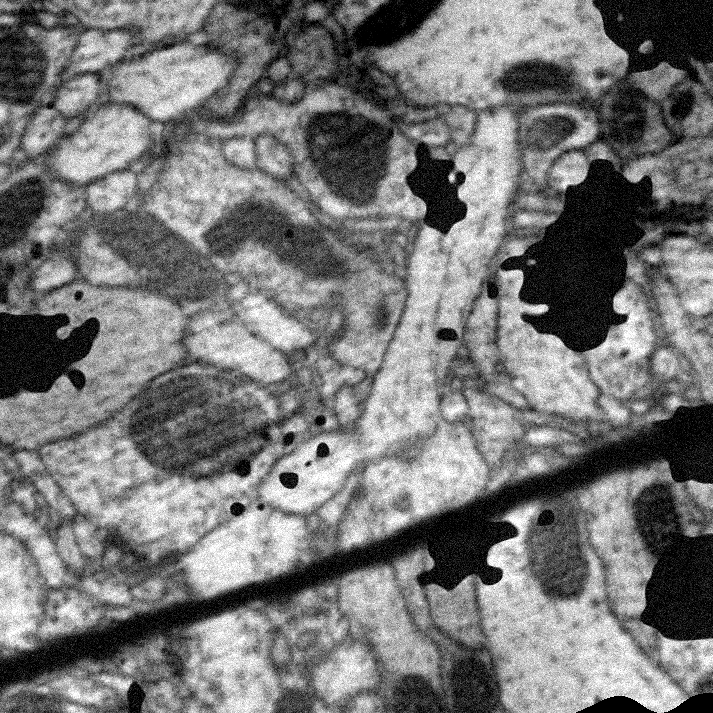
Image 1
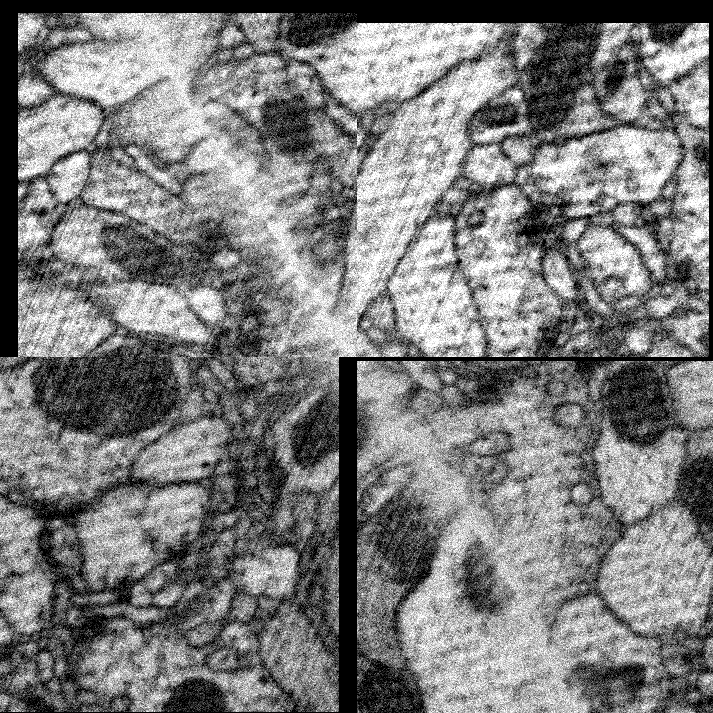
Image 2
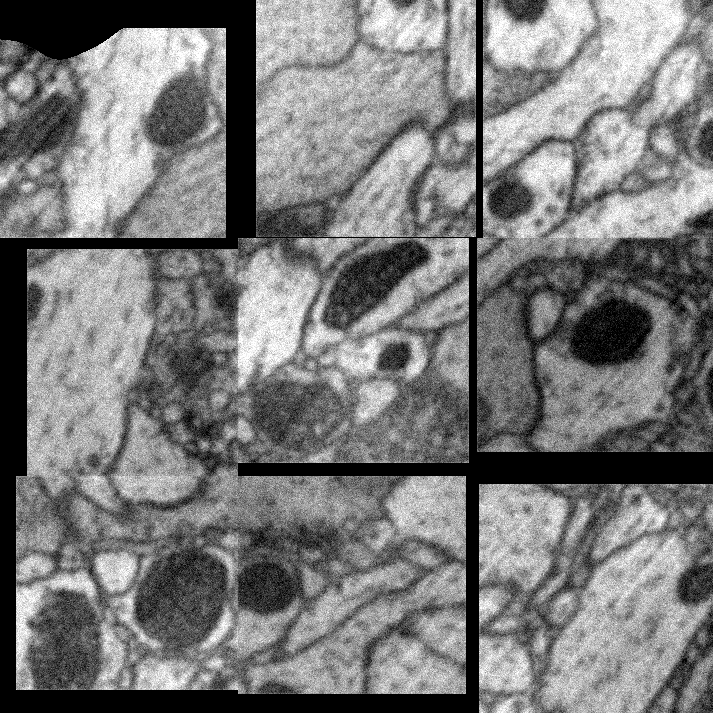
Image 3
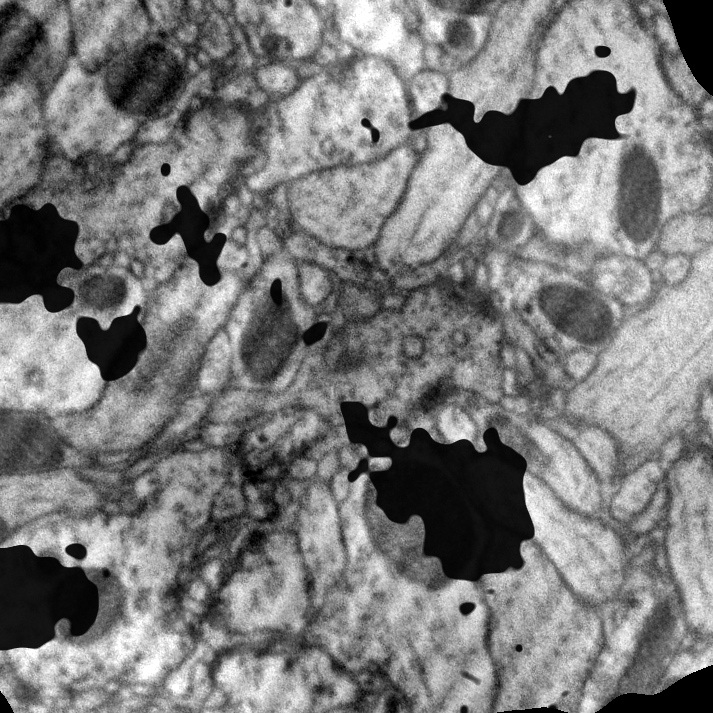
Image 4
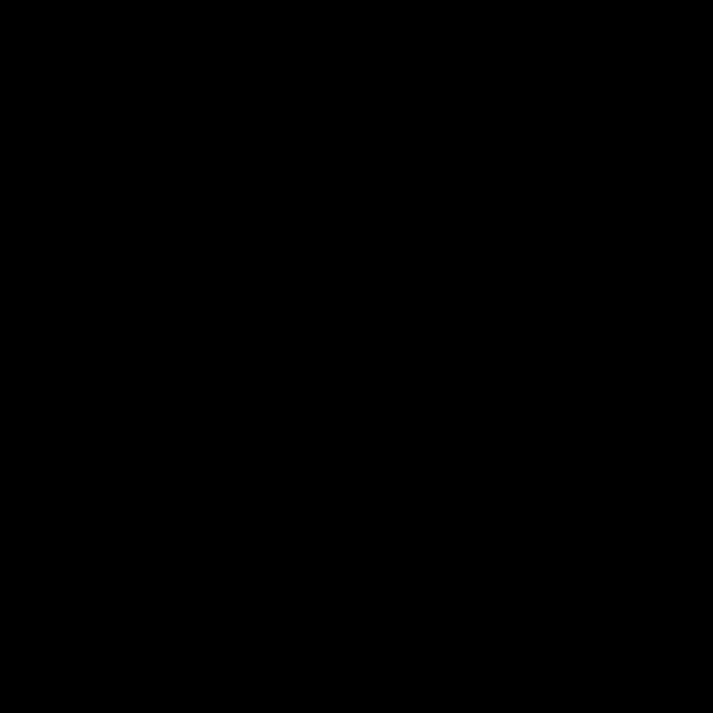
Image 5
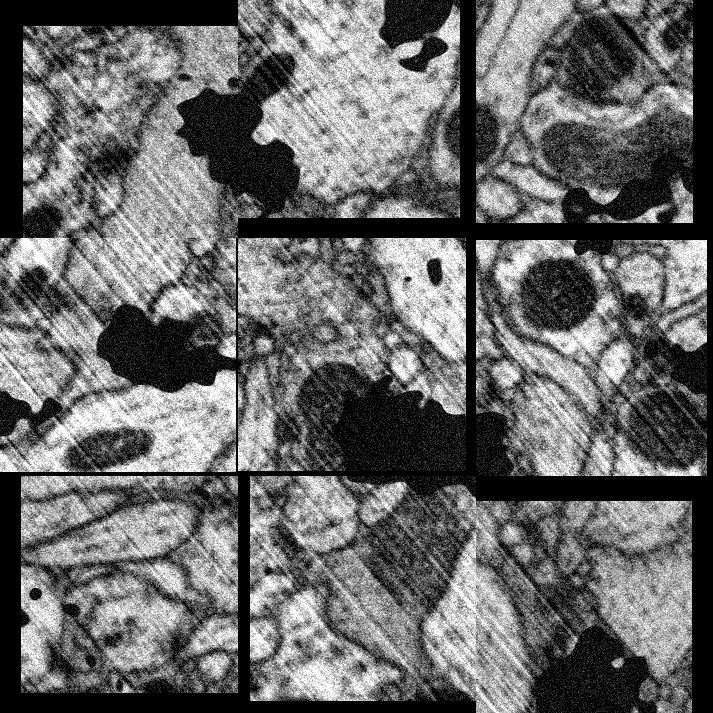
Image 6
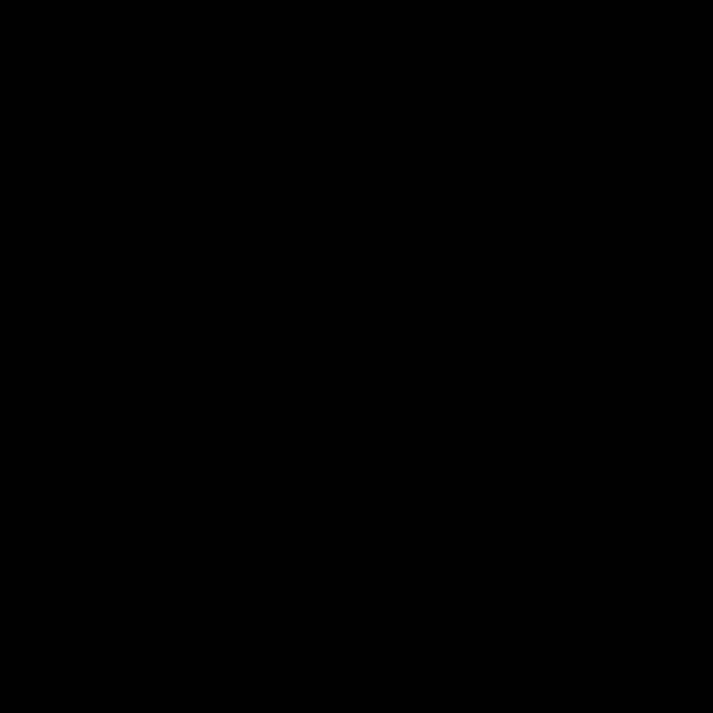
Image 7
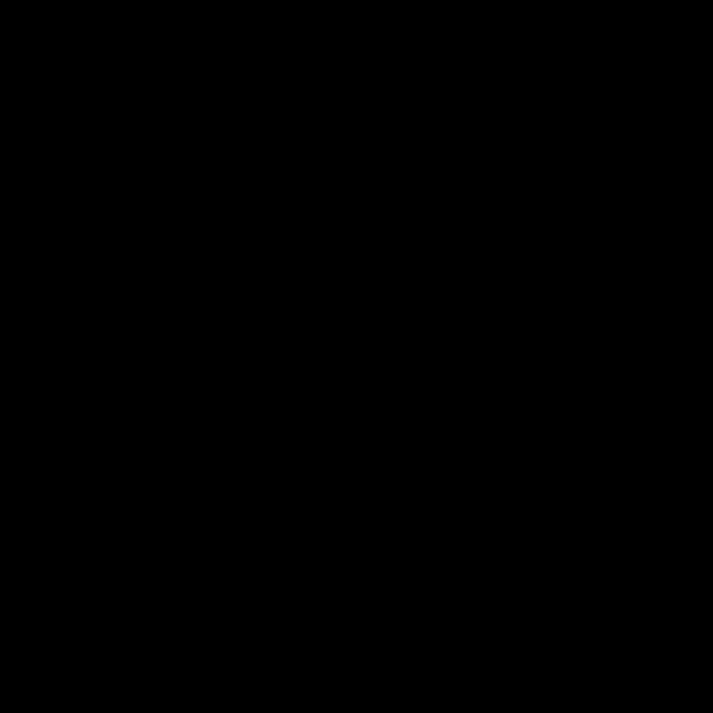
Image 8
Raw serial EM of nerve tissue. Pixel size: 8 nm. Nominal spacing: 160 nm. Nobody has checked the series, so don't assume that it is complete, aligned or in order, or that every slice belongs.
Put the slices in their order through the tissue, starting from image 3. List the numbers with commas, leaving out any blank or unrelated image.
3, 6, 4, 2, 1

